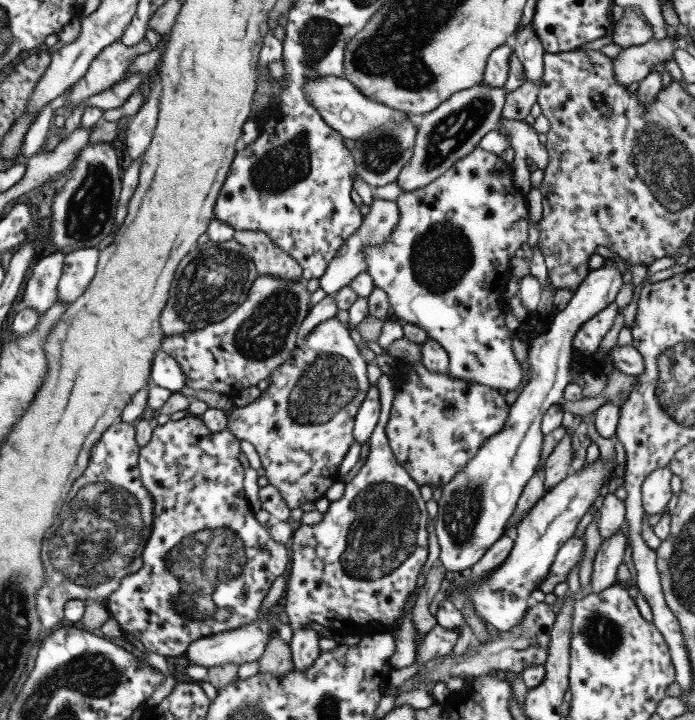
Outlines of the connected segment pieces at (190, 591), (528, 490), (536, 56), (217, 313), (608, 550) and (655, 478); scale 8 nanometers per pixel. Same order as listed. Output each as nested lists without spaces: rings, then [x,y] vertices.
[[[190,414],[180,420],[174,421],[170,419],[163,425],[153,428],[150,442],[146,446],[139,448],[138,468],[140,469],[140,481],[150,491],[150,495],[154,497],[152,534],[150,534],[150,538],[148,538],[142,550],[142,568],[134,572],[134,574],[128,574],[128,577],[122,580],[120,587],[115,592],[112,592],[105,604],[110,617],[120,624],[124,634],[133,634],[150,653],[156,653],[170,659],[183,657],[192,642],[212,635],[210,625],[214,620],[224,622],[224,628],[230,625],[232,629],[255,622],[258,619],[262,602],[264,602],[264,598],[267,596],[272,583],[279,576],[282,576],[289,566],[291,554],[288,544],[285,545],[272,539],[268,526],[262,526],[256,519],[255,512],[251,508],[248,498],[246,498],[243,486],[245,468],[238,459],[242,453],[240,441],[230,429],[226,428],[220,432],[212,432],[206,427],[201,416]]]
[[[544,467],[535,471],[534,476],[530,478],[528,484],[524,486],[522,494],[516,504],[514,514],[508,518],[505,528],[505,534],[508,535],[513,541],[517,536],[517,524],[522,520],[522,517],[546,494],[548,490],[544,487]]]
[[[530,22],[520,30],[516,30],[516,44],[513,50],[524,68],[526,81],[538,82],[543,77],[543,56],[545,53],[542,42],[534,24]]]
[[[236,231],[233,241],[209,241],[197,246],[176,269],[169,299],[160,315],[163,333],[180,336],[182,332],[222,322],[246,300],[254,280],[264,274],[284,280],[301,280],[303,268],[260,231]]]
[[[621,528],[614,536],[608,536],[597,550],[593,561],[590,588],[593,594],[600,594],[617,582],[616,570],[624,562],[624,552],[628,540]]]
[[[669,465],[656,468],[645,479],[641,486],[641,501],[648,516],[666,512],[666,505],[672,500],[670,480],[674,473]]]

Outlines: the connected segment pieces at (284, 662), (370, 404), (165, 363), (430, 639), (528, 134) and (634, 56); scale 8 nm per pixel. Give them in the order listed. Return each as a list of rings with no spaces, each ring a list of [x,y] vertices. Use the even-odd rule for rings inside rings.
[[[281,637],[271,638],[263,656],[259,659],[259,672],[284,678],[284,675],[292,669],[292,652],[289,644],[286,644]]]
[[[376,385],[369,386],[368,392],[358,409],[354,423],[354,438],[360,446],[370,440],[380,416],[380,392]]]
[[[162,349],[156,350],[150,373],[151,383],[172,392],[178,392],[187,386],[185,372],[182,371],[180,363]]]
[[[437,625],[433,630],[426,634],[426,638],[421,643],[419,650],[416,651],[419,666],[423,666],[432,659],[444,657],[453,652],[460,638],[460,629],[449,630]]]
[[[501,118],[501,132],[510,136],[510,148],[514,149],[516,158],[530,158],[533,162],[533,168],[546,169],[550,162],[550,155],[546,146],[542,145],[538,139],[532,125],[525,120],[506,121]]]
[[[677,37],[650,39],[648,42],[624,48],[613,60],[614,79],[628,86],[632,82],[642,82],[648,77],[652,68],[659,66],[664,60],[672,60],[677,48]]]

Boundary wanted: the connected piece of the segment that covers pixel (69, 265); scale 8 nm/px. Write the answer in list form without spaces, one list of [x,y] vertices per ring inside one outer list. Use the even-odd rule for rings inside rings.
[[[93,247],[66,253],[57,286],[57,300],[70,305],[88,288],[97,271],[100,252],[97,247]]]

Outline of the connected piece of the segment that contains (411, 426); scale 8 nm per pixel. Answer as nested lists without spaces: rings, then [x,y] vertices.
[[[421,360],[407,365],[410,366],[410,374],[400,374],[400,386],[395,390],[385,433],[398,464],[408,471],[419,487],[442,488],[454,474],[464,470],[466,462],[478,454],[480,446],[492,434],[498,434],[504,428],[511,406],[506,402],[505,392],[498,389],[459,380],[448,372],[429,371]]]

